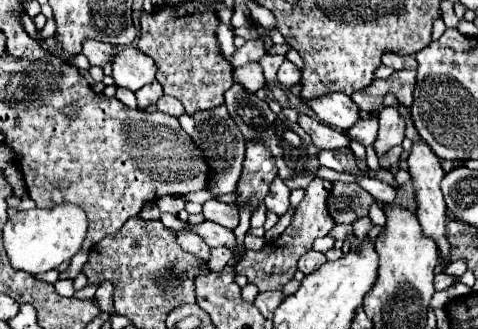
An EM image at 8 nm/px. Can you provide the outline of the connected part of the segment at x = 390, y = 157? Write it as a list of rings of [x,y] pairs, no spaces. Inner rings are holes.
[[[396,145],[396,147],[388,149],[388,151],[380,157],[380,165],[384,165],[384,169],[390,169],[390,165],[400,159],[400,153],[402,153],[402,145]]]

